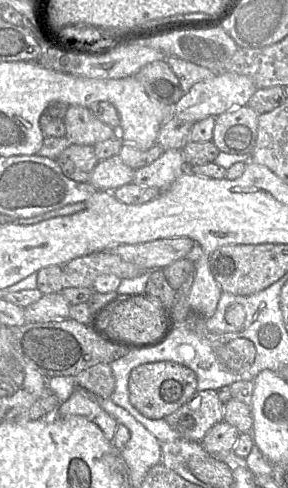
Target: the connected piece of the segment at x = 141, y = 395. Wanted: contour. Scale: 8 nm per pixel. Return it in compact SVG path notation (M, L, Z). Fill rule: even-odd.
M173 361L149 362L135 367L131 371L128 386L132 405L150 419L166 418L198 392L196 373Z

